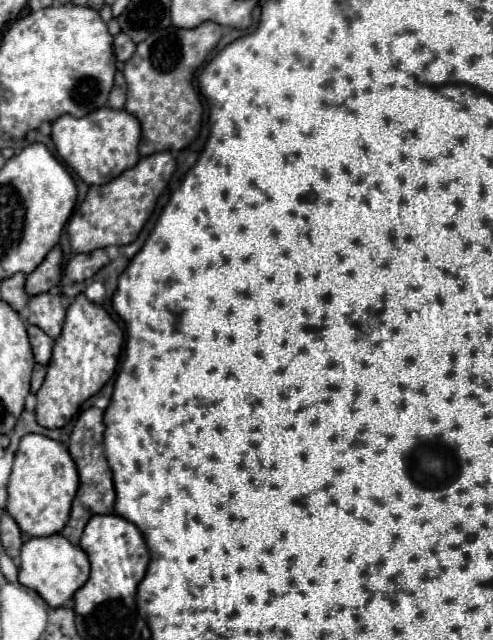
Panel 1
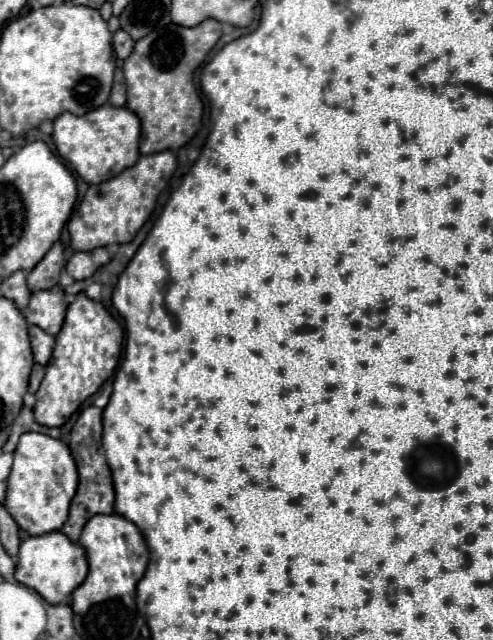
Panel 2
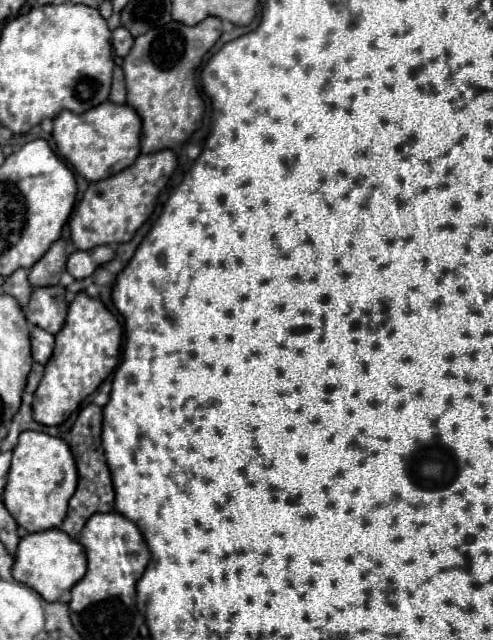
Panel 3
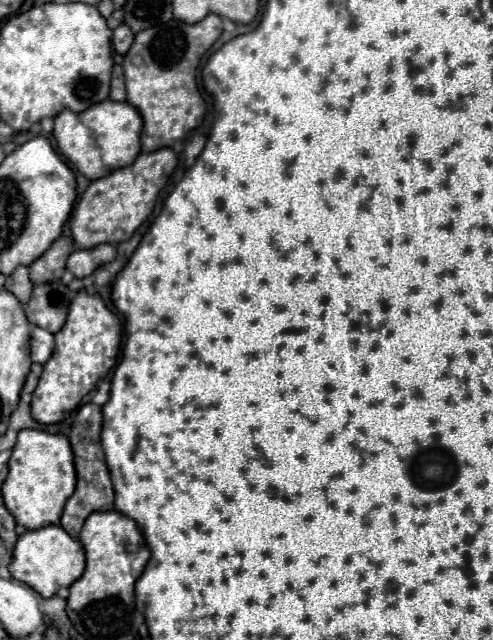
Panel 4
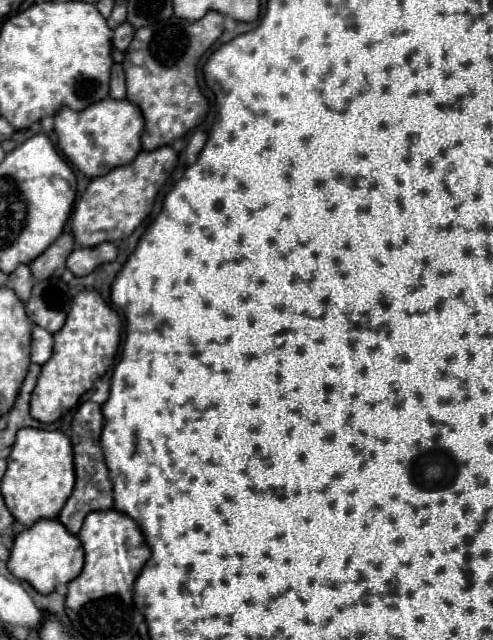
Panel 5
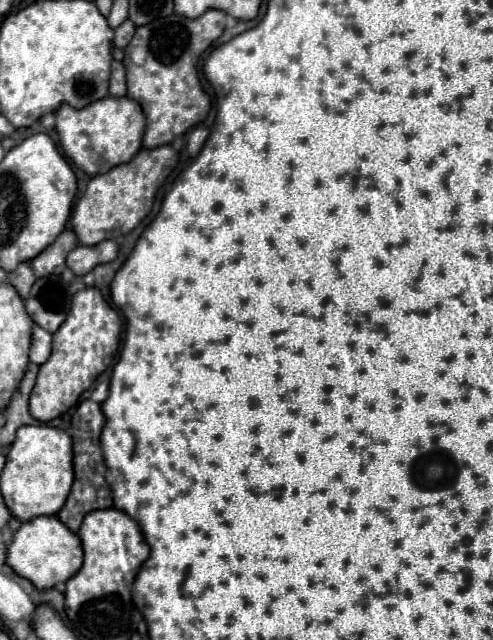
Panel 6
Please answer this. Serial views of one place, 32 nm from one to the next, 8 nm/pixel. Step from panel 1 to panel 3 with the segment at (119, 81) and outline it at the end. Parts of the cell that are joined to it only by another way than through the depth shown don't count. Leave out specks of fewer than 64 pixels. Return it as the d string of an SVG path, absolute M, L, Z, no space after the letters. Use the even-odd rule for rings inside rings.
M116 66L116 70L114 70L114 82L112 82L112 92L110 92L110 102L114 102L114 104L126 104L124 74L122 74L120 66Z

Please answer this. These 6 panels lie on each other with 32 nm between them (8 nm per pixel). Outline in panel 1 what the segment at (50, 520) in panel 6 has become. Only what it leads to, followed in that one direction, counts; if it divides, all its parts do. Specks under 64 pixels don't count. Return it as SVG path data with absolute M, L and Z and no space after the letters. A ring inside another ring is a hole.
M46 536L46 538L30 538L22 546L20 554L20 574L18 580L26 588L38 592L50 608L62 608L74 594L88 582L90 562L84 550L70 544L64 536Z

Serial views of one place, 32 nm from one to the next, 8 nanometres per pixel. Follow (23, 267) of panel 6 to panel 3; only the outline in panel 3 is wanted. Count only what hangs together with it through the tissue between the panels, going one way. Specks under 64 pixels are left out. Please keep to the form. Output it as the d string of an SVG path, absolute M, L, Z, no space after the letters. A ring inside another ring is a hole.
M20 268L12 276L8 276L4 280L2 292L8 294L8 296L12 296L12 298L16 298L20 306L26 306L28 300L30 300L30 294L32 294L32 286L28 284L28 270Z

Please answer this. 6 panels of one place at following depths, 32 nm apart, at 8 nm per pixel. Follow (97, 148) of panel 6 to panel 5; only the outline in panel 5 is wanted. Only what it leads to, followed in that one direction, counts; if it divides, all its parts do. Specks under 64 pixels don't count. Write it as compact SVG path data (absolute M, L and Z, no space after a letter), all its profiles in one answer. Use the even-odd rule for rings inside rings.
M104 98L96 104L90 104L82 112L74 112L70 108L62 108L56 116L54 132L58 136L58 146L62 154L88 178L104 176L112 168L130 164L140 148L140 134L144 130L144 118L136 104L128 100Z

